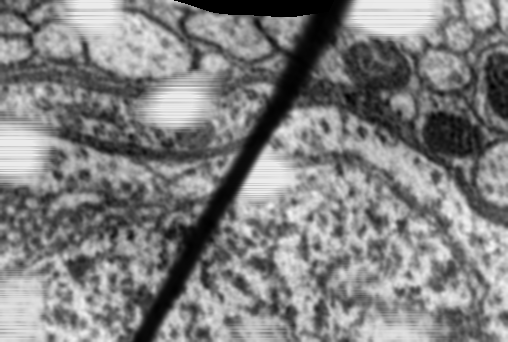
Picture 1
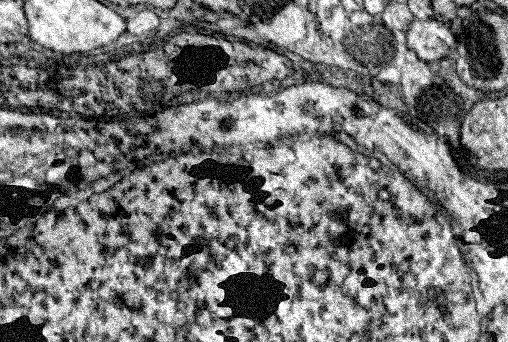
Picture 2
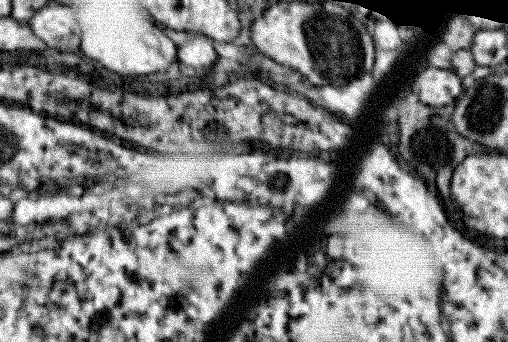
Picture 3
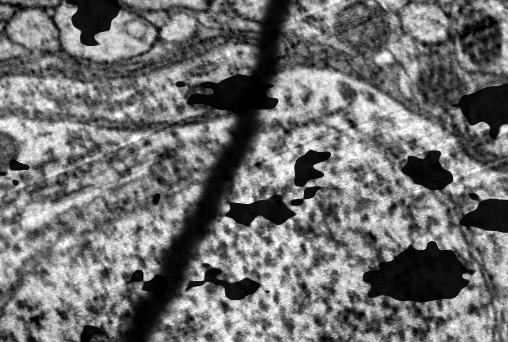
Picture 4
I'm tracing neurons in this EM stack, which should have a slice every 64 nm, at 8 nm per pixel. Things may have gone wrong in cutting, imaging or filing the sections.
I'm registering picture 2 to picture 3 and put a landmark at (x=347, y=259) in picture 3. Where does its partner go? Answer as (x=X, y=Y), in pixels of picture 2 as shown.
(x=369, y=224)

